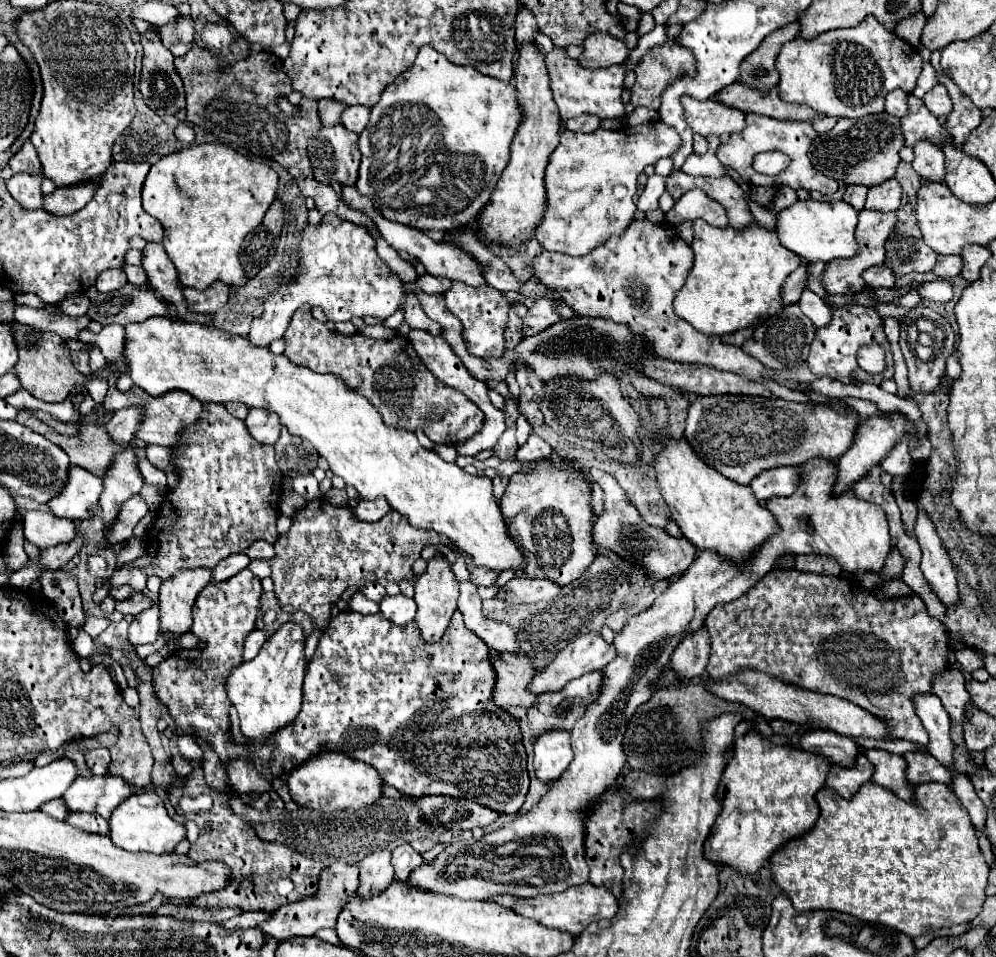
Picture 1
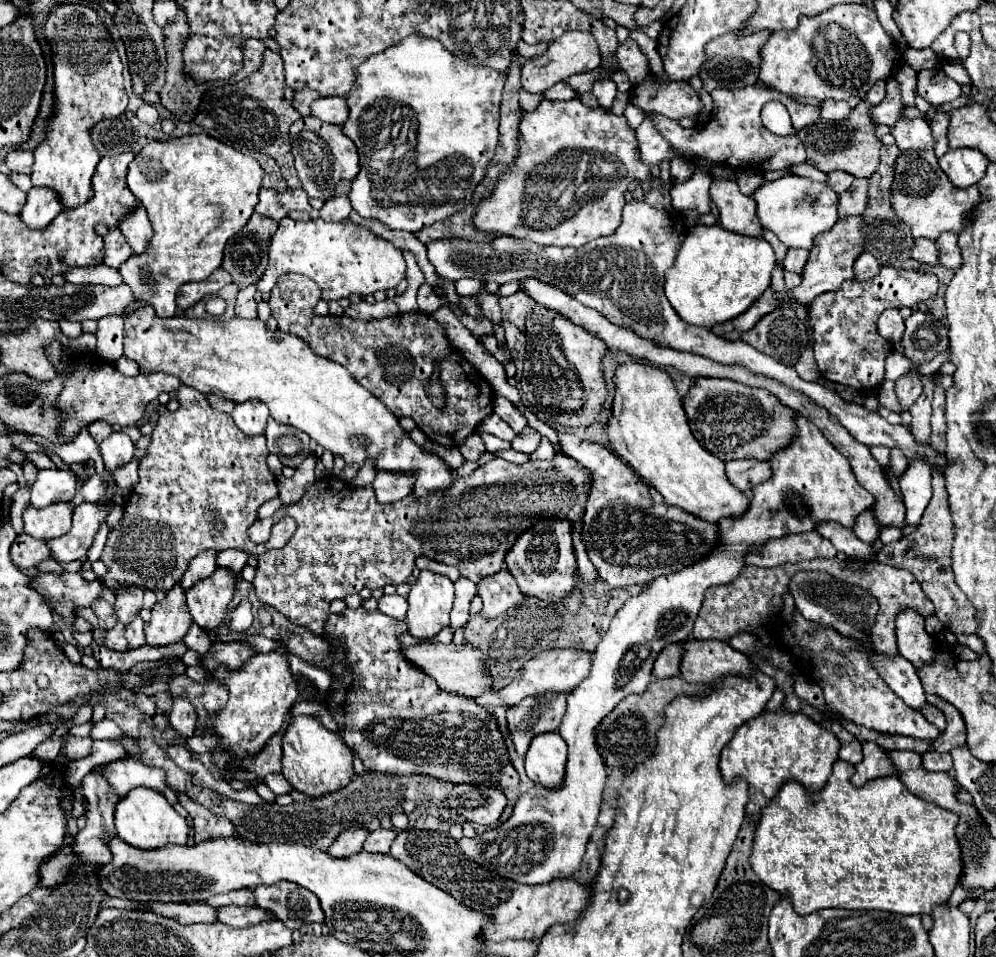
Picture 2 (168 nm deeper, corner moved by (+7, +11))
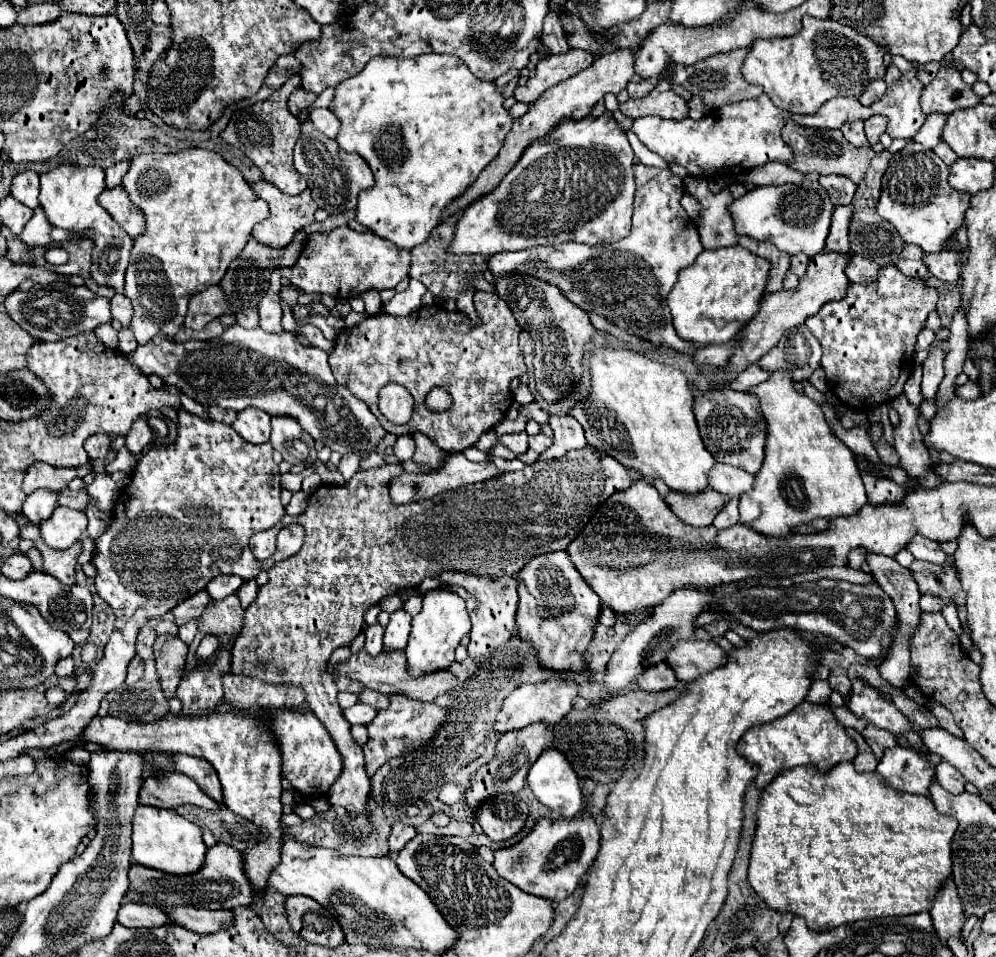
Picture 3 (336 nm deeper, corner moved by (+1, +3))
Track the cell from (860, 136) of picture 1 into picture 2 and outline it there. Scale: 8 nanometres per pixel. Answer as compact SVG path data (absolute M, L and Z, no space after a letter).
M861 100L849 112L847 120L841 120L841 122L817 120L805 126L803 130L799 130L797 136L807 150L807 162L821 172L843 170L855 178L869 178L875 172L875 168L879 166L879 156L883 148L883 142L875 136L877 124L871 120L871 108L873 106L867 104L867 100Z

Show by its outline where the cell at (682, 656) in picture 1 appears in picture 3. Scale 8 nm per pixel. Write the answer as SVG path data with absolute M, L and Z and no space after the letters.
M661 662L661 664L655 664L653 668L649 668L649 672L645 672L645 676L641 676L639 690L661 692L661 690L671 690L675 686L677 686L675 672L665 662Z

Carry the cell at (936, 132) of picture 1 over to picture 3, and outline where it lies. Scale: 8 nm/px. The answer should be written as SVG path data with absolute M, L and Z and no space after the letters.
M871 116L869 120L865 120L865 134L871 144L879 142L879 136L885 132L885 126L887 126L885 116Z

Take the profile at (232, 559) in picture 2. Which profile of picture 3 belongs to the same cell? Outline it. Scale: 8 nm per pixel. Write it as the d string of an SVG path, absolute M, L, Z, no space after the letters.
M217 576L217 580L211 580L205 588L211 600L223 600L229 594L235 594L237 588L243 584L239 576Z

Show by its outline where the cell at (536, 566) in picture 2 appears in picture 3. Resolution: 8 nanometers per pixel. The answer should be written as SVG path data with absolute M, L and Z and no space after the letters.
M551 552L533 558L517 578L517 634L521 640L533 644L539 666L555 672L579 672L589 676L589 664L585 662L583 654L601 616L601 598L579 576L567 552Z

